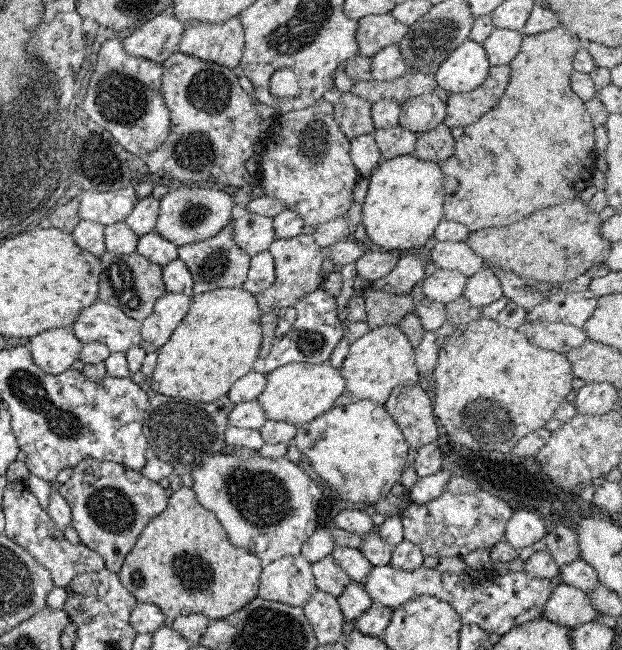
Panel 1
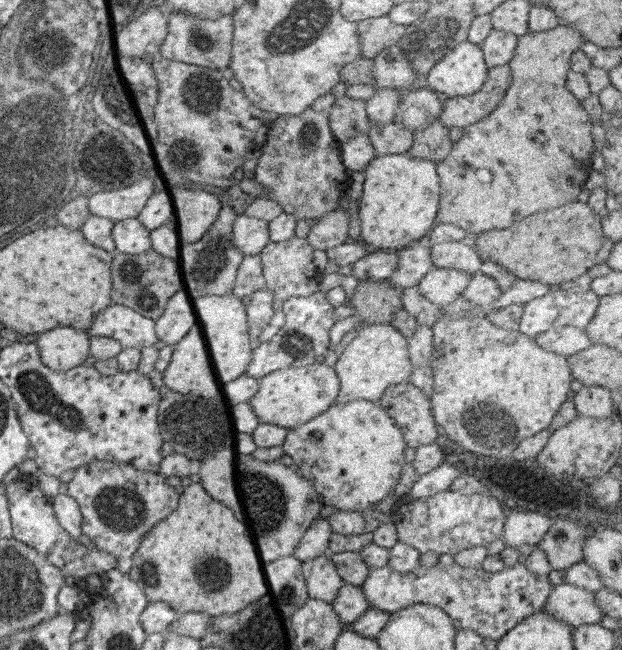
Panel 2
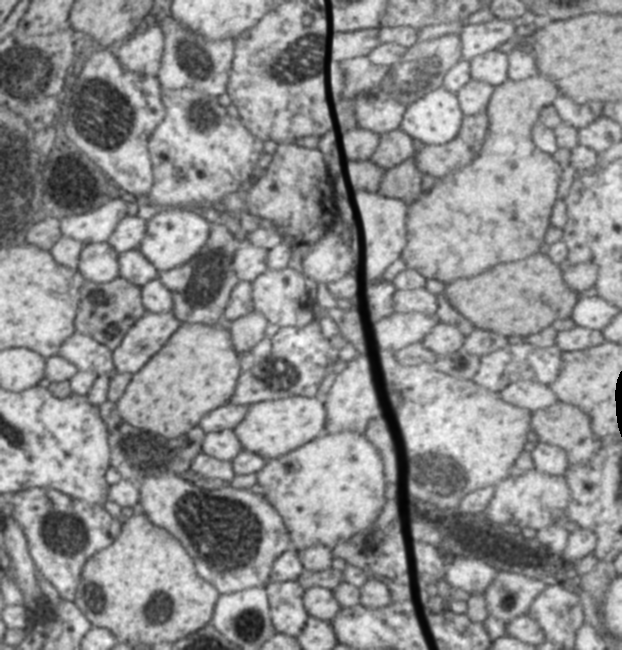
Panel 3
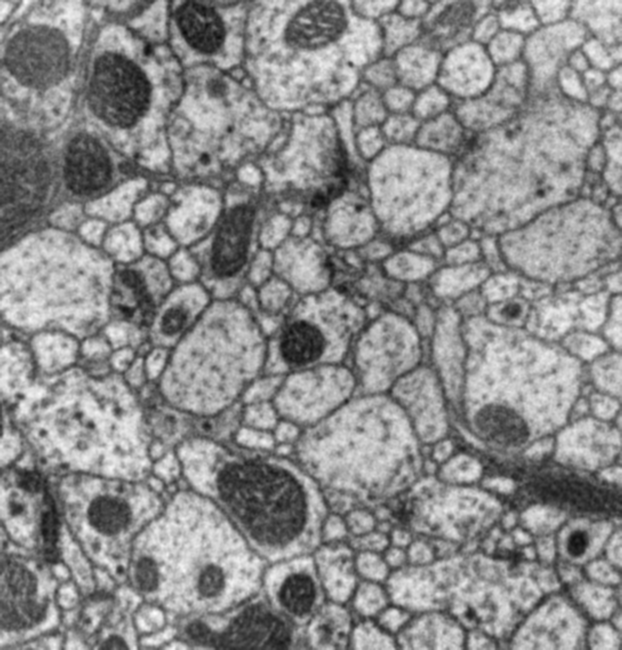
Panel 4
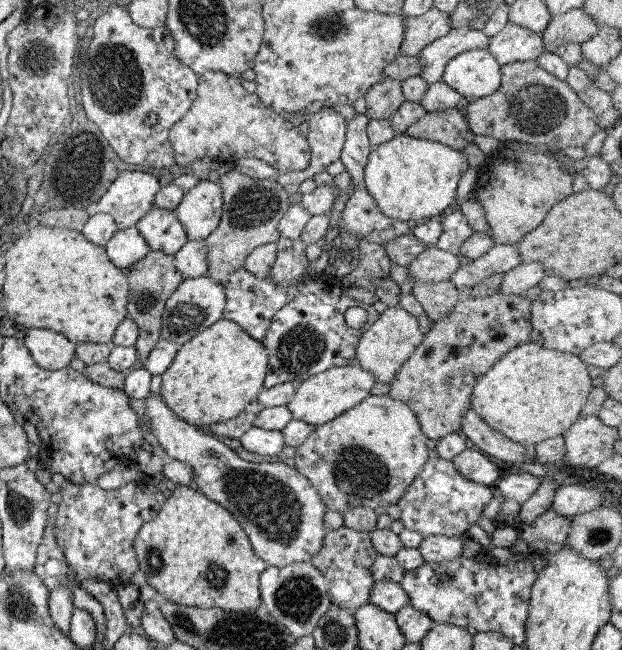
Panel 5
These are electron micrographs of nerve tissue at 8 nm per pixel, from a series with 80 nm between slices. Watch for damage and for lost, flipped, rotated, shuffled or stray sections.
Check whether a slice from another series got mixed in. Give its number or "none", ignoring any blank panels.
none

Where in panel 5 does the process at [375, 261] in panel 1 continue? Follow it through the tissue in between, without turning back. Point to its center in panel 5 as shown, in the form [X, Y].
[435, 266]

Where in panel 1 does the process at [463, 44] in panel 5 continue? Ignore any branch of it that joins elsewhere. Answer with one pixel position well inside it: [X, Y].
[388, 65]

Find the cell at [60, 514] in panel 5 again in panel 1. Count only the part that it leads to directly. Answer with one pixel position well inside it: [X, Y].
[110, 505]

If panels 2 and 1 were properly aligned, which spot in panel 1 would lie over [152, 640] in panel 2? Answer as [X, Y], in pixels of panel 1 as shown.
[144, 642]

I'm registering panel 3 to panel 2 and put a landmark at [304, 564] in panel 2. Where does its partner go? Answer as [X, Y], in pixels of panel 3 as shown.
[268, 595]

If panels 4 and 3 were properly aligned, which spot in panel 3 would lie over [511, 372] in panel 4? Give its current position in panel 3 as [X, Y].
[455, 423]

